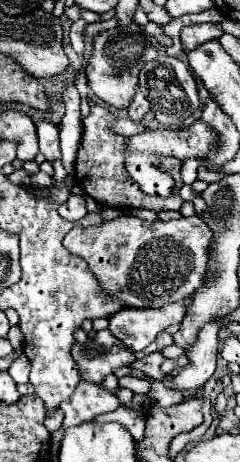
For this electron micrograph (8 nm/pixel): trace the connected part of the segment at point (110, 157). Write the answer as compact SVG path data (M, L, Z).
M91 105L91 113L83 119L83 137L75 159L75 185L83 189L85 195L93 197L103 207L119 207L119 209L151 209L151 211L165 211L175 209L179 211L183 199L179 195L180 188L184 185L181 179L182 161L173 157L161 158L160 168L172 175L175 181L175 191L171 197L151 197L145 195L139 185L135 185L125 169L125 155L127 155L127 141L111 129L111 123L117 121L117 115L101 105Z

